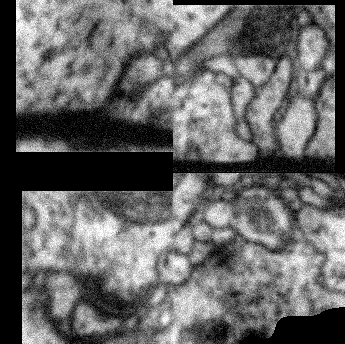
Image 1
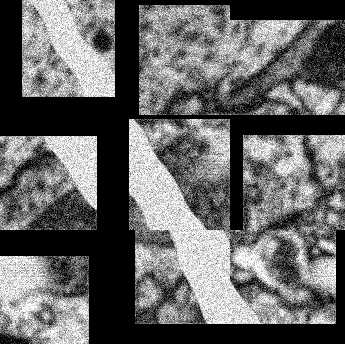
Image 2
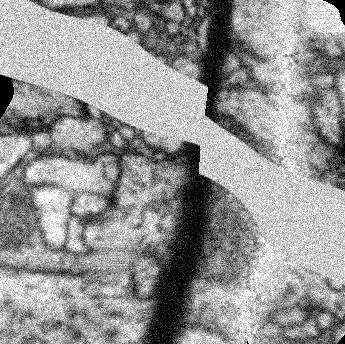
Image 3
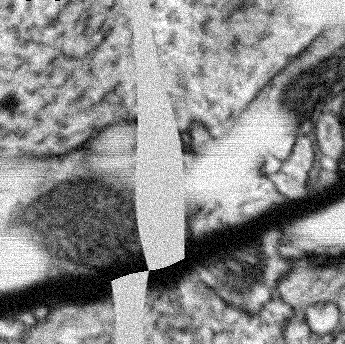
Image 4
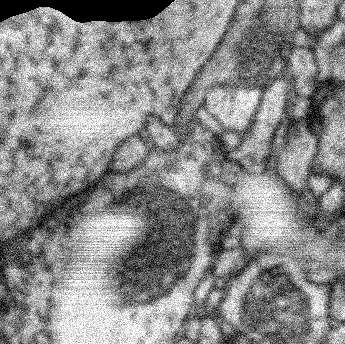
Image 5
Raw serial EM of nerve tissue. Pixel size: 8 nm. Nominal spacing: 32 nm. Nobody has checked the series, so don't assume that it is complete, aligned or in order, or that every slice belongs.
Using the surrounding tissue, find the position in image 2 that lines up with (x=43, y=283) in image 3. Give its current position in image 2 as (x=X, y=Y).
(x=277, y=45)

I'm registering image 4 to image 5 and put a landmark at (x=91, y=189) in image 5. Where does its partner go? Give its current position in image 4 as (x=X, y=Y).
(x=57, y=159)

